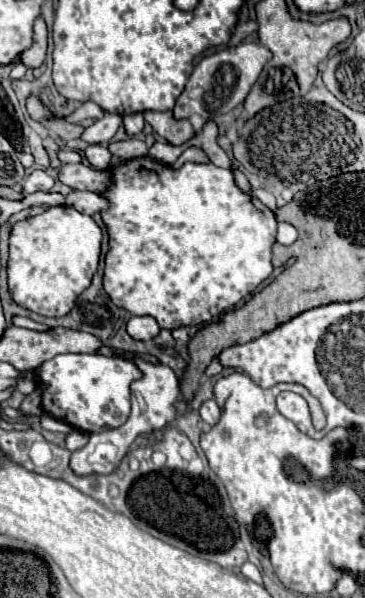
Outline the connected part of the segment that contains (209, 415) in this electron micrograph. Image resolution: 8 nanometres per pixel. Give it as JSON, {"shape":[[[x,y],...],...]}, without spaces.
{"shape":[[[207,400],[207,402],[203,402],[201,408],[199,408],[199,414],[201,414],[201,418],[203,418],[207,424],[211,424],[211,426],[217,424],[217,420],[219,420],[219,416],[221,416],[219,406],[217,406],[215,400]]]}

